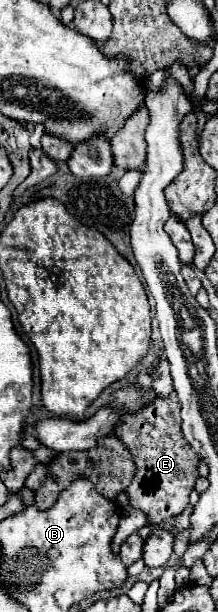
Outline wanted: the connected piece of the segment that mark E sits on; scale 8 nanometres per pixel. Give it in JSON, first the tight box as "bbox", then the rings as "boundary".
{"bbox":[115,392,199,524],"boundary":[[[175,392],[169,398],[157,396],[151,404],[147,404],[141,412],[123,416],[115,428],[115,436],[131,450],[135,462],[135,474],[131,486],[127,488],[129,504],[141,512],[145,512],[151,524],[159,524],[167,518],[181,514],[189,506],[189,492],[195,486],[199,476],[197,462],[199,456],[191,450],[189,442],[183,438],[181,432],[181,418],[179,418],[179,400]]]}

